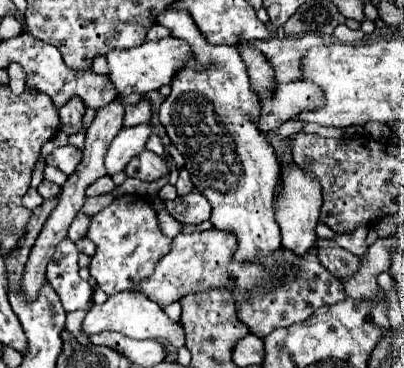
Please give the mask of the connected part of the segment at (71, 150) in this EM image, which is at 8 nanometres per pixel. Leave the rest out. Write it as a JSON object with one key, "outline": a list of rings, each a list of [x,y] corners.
{"outline":[[[68,144],[68,146],[56,148],[52,154],[48,154],[48,156],[46,156],[46,164],[48,164],[48,166],[56,166],[56,168],[60,168],[64,174],[70,176],[70,174],[74,174],[76,166],[80,164],[80,158],[82,158],[82,152]]]}

